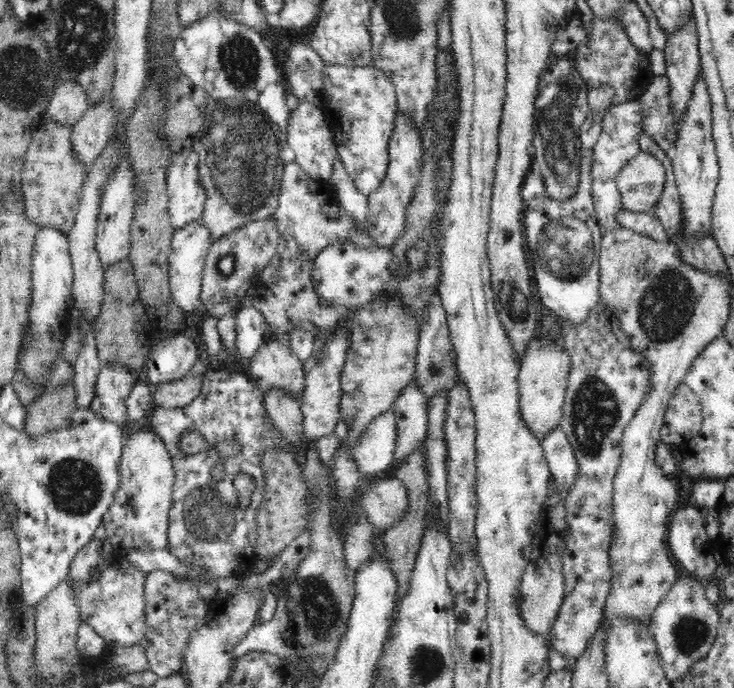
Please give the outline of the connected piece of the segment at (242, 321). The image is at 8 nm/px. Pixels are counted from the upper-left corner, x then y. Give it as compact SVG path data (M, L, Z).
M254 306L242 308L236 313L236 349L234 352L251 359L256 354L260 343L265 340L265 333L268 330L268 322L258 309Z

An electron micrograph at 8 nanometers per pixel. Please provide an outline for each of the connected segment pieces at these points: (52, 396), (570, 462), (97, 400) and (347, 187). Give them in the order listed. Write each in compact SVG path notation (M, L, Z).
M74 382L58 391L40 395L35 402L26 406L26 418L23 432L32 438L38 438L46 432L68 428L73 414L77 411L74 399Z
M560 425L553 428L541 440L544 458L548 463L551 475L554 475L554 483L564 492L576 482L579 466L569 443L566 433Z
M122 363L101 365L96 378L96 394L90 408L123 428L127 423L126 401L132 388L143 375L133 374Z
M338 156L335 158L328 181L338 194L339 207L354 219L355 224L365 222L369 208L368 197L358 190Z

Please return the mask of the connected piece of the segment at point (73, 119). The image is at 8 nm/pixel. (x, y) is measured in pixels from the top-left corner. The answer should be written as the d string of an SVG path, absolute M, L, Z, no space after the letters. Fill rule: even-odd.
M58 81L45 116L54 123L73 127L91 105L82 85L74 81Z

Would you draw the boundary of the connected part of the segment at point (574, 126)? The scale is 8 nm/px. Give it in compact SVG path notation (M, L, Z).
M575 50L561 57L550 54L538 80L538 94L534 104L533 145L534 162L544 179L544 194L558 202L570 200L580 184L582 147L579 132L590 113L587 99L589 90L575 66Z

